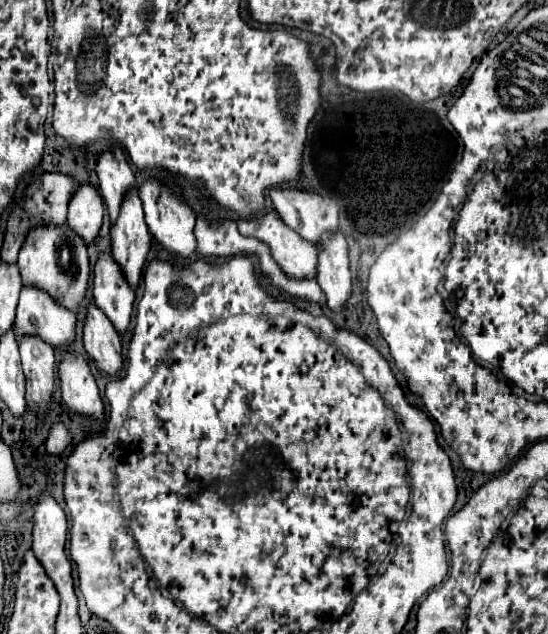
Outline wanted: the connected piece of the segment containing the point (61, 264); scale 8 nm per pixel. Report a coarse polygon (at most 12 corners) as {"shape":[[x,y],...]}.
{"shape":[[61,228],[29,232],[19,272],[79,310],[89,288],[85,242]]}

